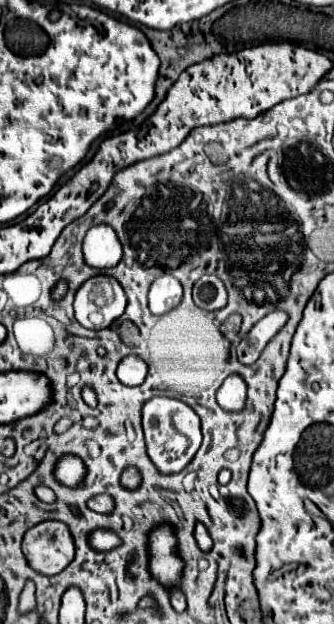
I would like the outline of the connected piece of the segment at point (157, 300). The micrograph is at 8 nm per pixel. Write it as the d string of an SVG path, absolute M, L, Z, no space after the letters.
M160 276L152 282L148 306L152 314L166 314L182 302L182 284L174 276Z

